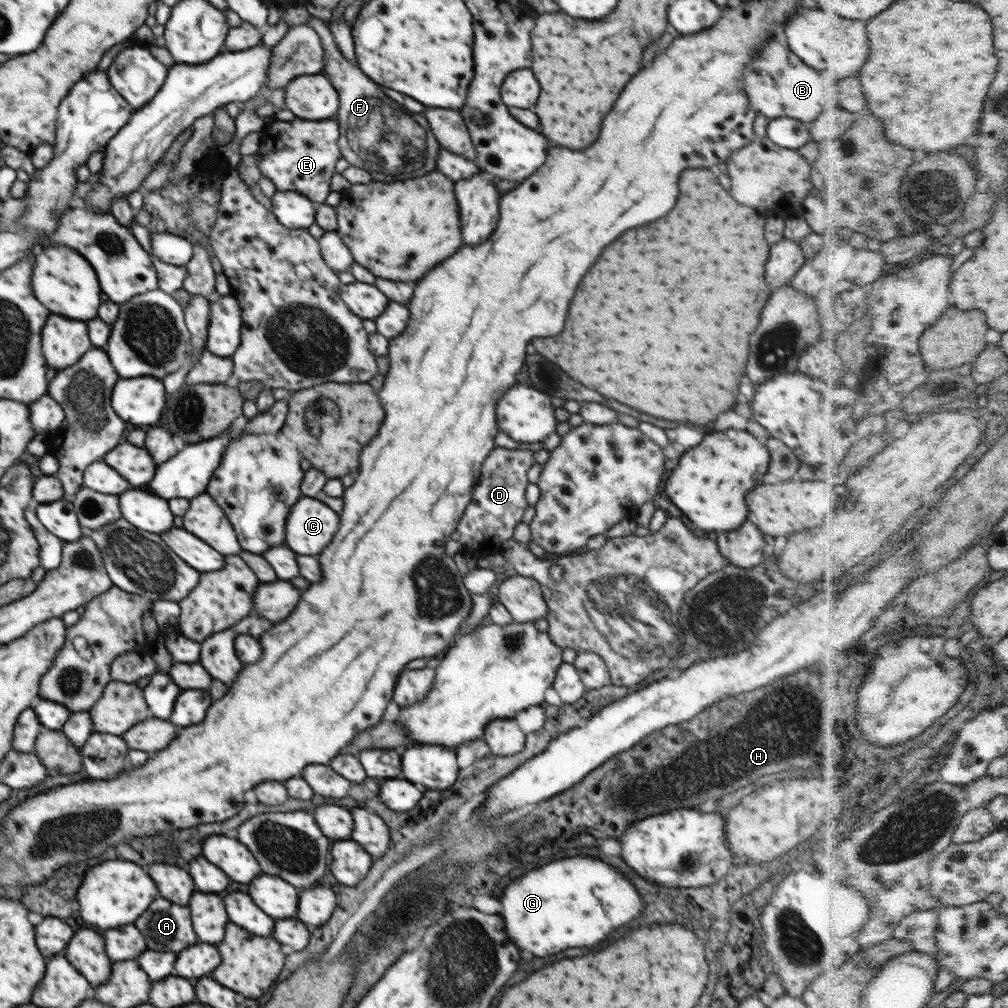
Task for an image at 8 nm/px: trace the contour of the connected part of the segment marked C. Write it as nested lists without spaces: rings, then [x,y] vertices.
[[[300,498],[288,516],[286,544],[296,554],[320,554],[332,542],[340,518],[326,504],[314,498]]]

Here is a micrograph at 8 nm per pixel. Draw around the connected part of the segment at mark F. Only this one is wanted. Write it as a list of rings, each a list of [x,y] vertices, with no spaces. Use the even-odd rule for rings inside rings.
[[[310,16],[307,24],[320,35],[326,60],[322,73],[332,79],[331,83],[339,94],[336,118],[340,129],[337,145],[341,157],[345,158],[350,166],[369,171],[374,176],[374,181],[385,183],[418,178],[435,170],[441,146],[431,132],[416,124],[420,114],[408,112],[412,116],[410,118],[402,110],[402,106],[392,102],[392,98],[384,98],[380,88],[374,82],[370,82],[360,72],[360,68],[350,64],[341,53],[324,21]]]

